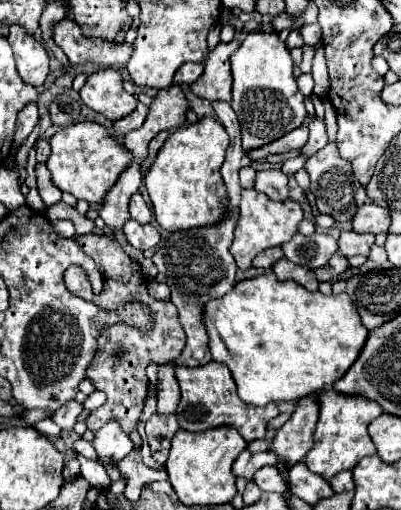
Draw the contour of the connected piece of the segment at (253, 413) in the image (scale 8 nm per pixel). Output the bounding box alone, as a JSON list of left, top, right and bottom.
[175,362,279,442]

